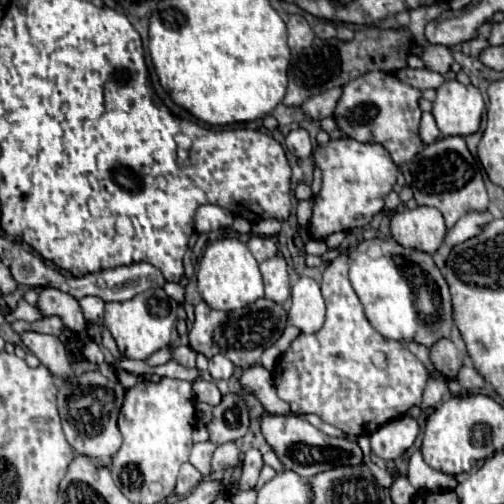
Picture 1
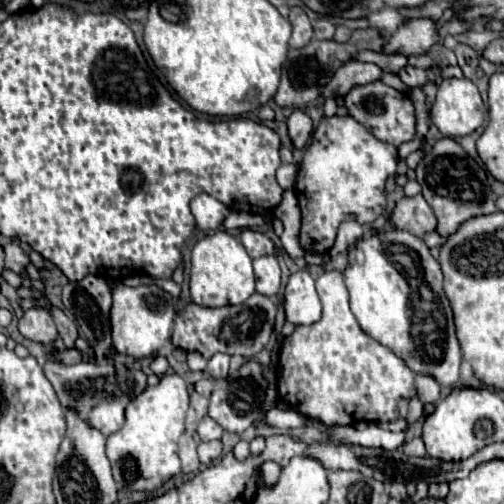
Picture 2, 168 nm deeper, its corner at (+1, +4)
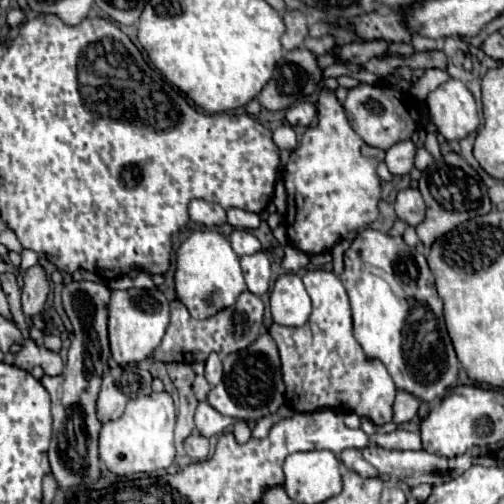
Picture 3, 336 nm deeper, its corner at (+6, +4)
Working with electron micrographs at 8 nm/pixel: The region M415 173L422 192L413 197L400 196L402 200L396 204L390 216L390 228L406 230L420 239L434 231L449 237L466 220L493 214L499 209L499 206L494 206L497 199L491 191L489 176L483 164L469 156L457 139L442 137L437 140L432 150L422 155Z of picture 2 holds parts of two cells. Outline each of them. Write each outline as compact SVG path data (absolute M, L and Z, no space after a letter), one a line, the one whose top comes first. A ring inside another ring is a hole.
M442 137L437 140L432 146L432 150L428 154L422 155L420 163L415 168L415 173L416 181L422 186L421 196L426 199L436 215L436 231L444 237L454 234L466 220L474 218L474 216L493 214L499 209L499 206L494 206L494 201L497 202L497 199L491 191L489 176L483 164L469 156L457 139Z
M400 196L402 200L396 204L390 216L390 228L406 230L414 236L424 239L424 235L436 231L437 218L426 199L417 196Z

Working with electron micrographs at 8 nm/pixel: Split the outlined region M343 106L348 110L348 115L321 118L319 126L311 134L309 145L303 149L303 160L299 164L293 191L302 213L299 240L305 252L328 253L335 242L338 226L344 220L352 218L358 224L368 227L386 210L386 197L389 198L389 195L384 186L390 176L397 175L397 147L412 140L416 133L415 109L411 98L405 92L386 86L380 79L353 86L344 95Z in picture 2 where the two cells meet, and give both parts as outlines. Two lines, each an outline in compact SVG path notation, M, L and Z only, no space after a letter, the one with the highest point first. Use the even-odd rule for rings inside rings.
M374 80L369 84L355 85L344 95L344 105L348 115L356 122L362 124L363 128L375 134L378 140L388 142L392 146L400 147L403 143L414 138L415 109L411 98L405 92L394 90L386 86L382 80Z
M352 116L321 118L319 126L311 134L309 145L303 149L303 160L299 164L298 179L293 189L302 213L299 240L305 252L328 253L335 242L338 226L344 220L352 218L365 227L374 222L386 210L386 197L389 198L389 195L384 186L390 176L397 175L398 161L397 147L378 140Z

